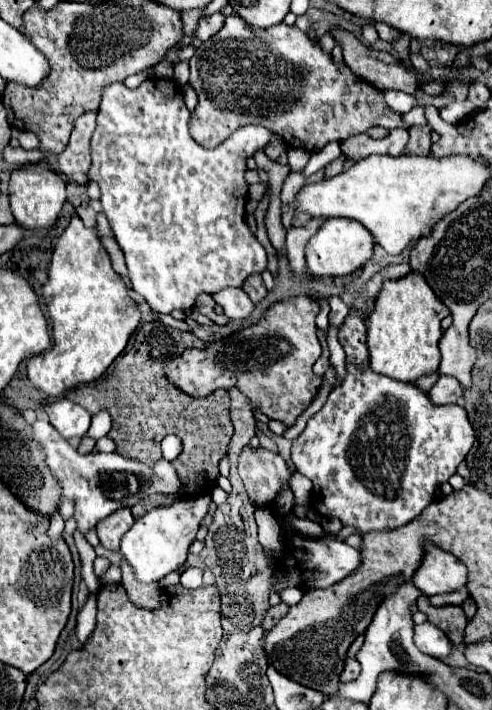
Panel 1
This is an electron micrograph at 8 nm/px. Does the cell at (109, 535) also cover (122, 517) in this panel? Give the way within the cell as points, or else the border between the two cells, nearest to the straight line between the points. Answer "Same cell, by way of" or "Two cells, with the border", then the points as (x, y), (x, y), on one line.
Same cell, by way of (110, 525)

